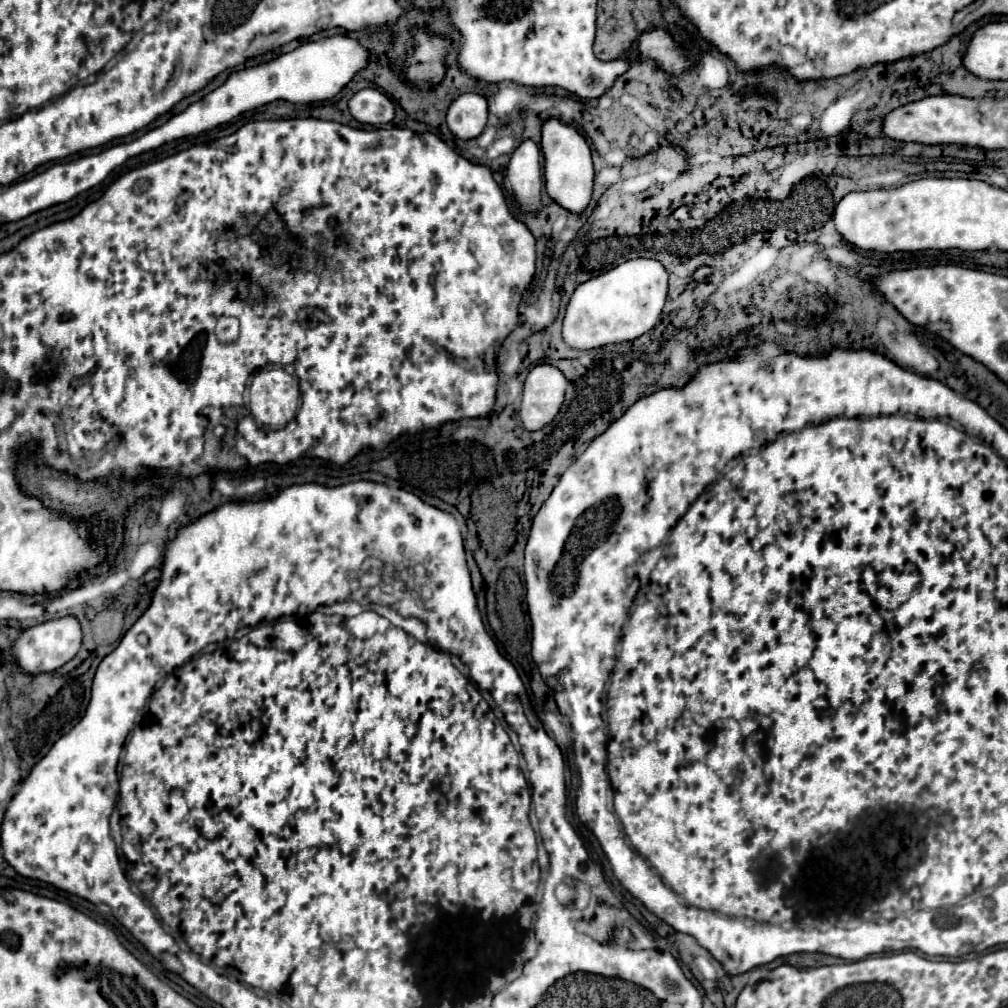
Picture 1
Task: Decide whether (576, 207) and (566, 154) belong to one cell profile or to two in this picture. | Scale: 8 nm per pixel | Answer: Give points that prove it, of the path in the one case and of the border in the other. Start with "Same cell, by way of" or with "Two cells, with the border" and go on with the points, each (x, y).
Same cell, by way of (572, 181)

